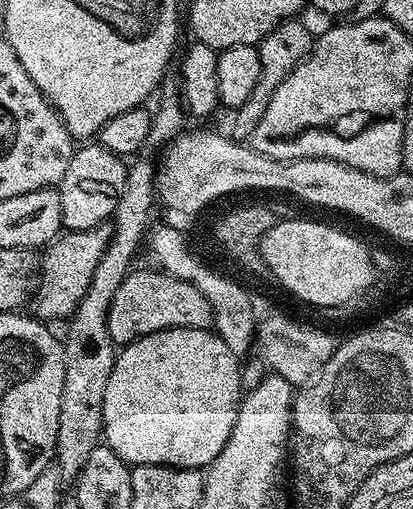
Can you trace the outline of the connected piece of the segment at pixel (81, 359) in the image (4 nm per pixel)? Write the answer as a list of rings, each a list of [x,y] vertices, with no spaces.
[[[133,160],[128,165],[126,183],[122,183],[122,195],[118,195],[116,211],[111,218],[112,238],[102,254],[102,259],[95,268],[93,278],[81,301],[71,313],[67,322],[68,334],[63,334],[62,344],[64,347],[64,382],[62,383],[62,407],[58,415],[58,439],[56,440],[56,455],[54,458],[55,468],[60,470],[61,478],[65,482],[75,482],[79,477],[86,459],[90,457],[90,451],[101,444],[104,432],[104,396],[106,395],[106,383],[110,383],[110,371],[116,362],[117,346],[112,344],[112,336],[108,330],[108,316],[110,315],[110,303],[114,303],[114,295],[122,279],[131,273],[134,268],[132,260],[136,257],[136,251],[141,249],[149,232],[152,219],[152,208],[157,208],[158,198],[156,195],[156,165],[148,161]]]

